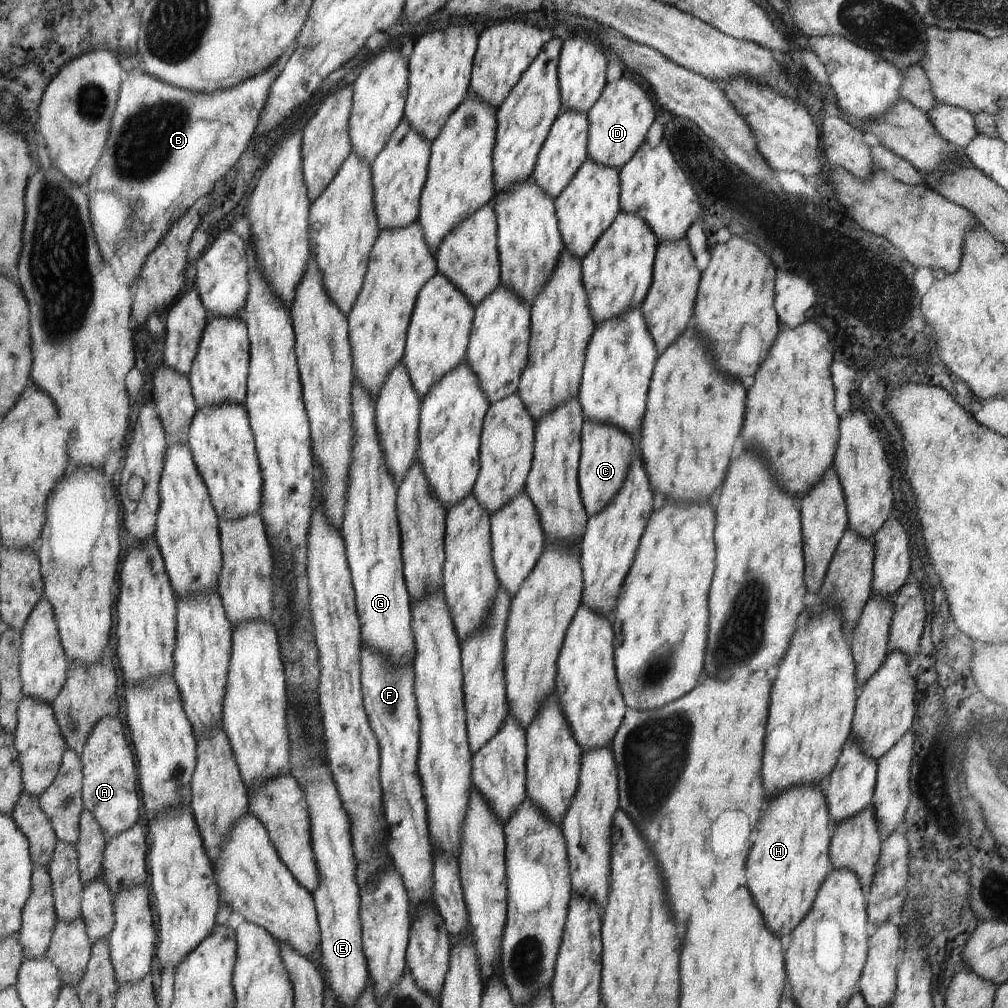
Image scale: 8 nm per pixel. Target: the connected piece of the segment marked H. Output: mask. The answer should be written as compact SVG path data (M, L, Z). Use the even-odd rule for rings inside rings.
M803 785L769 800L763 822L755 830L751 862L747 866L747 890L765 916L767 928L777 938L790 935L810 911L812 902L831 870L828 844L832 832L826 802L819 785Z

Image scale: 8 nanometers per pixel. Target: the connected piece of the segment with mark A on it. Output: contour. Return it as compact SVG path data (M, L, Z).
M105 717L95 725L82 754L84 766L83 800L85 810L95 815L107 840L126 833L139 823L141 797L137 792L136 754L127 742L125 728L117 718Z

